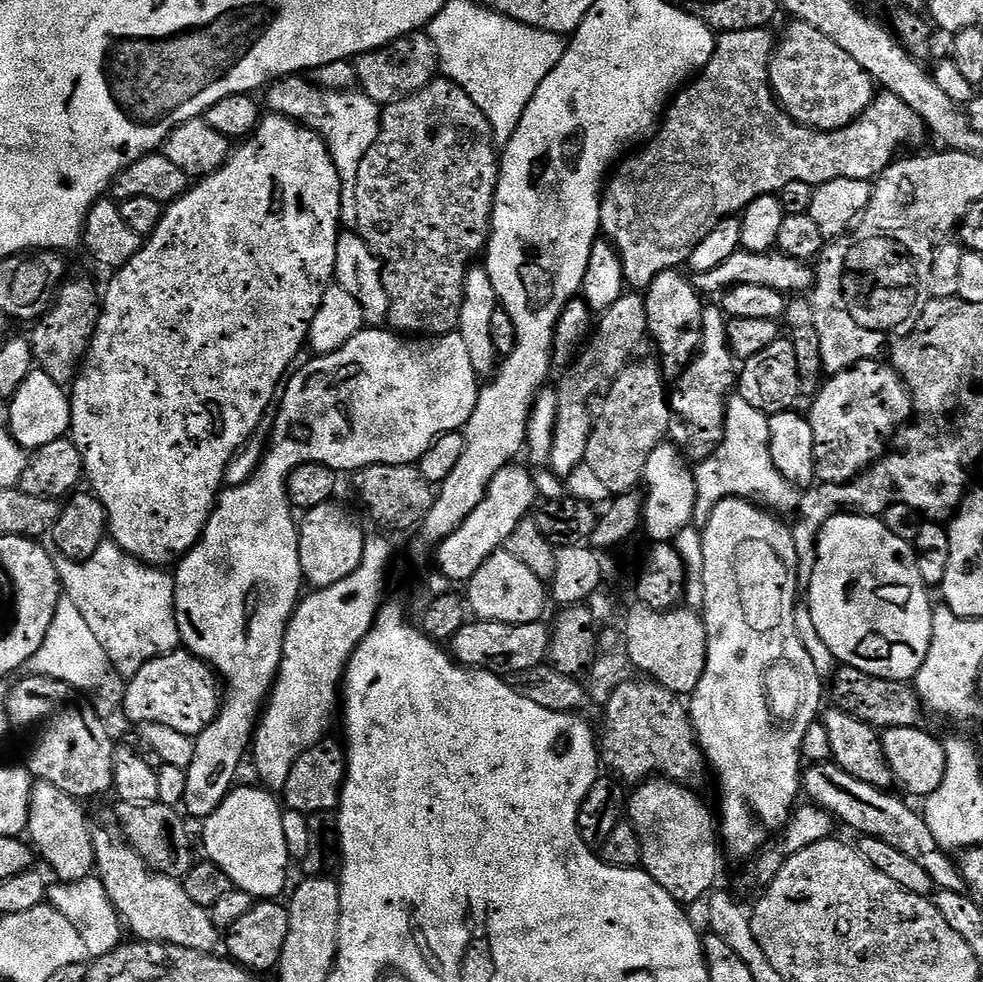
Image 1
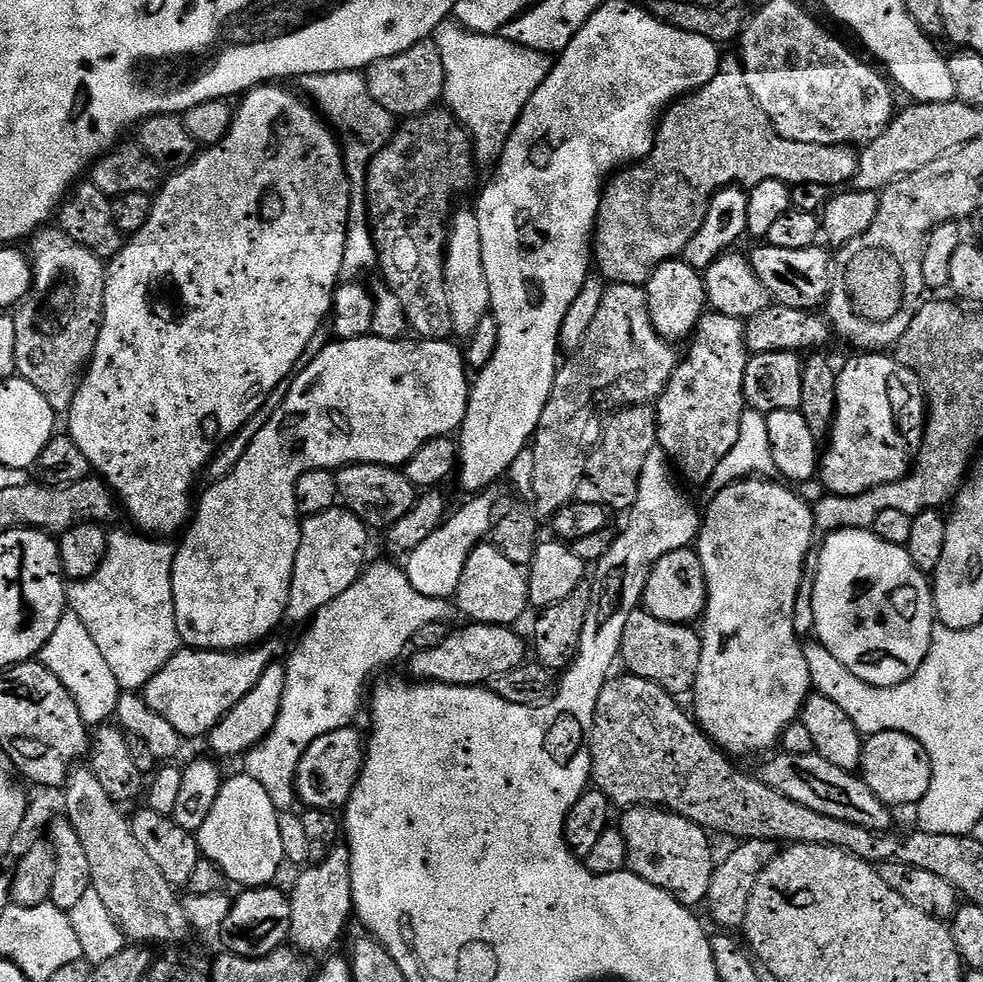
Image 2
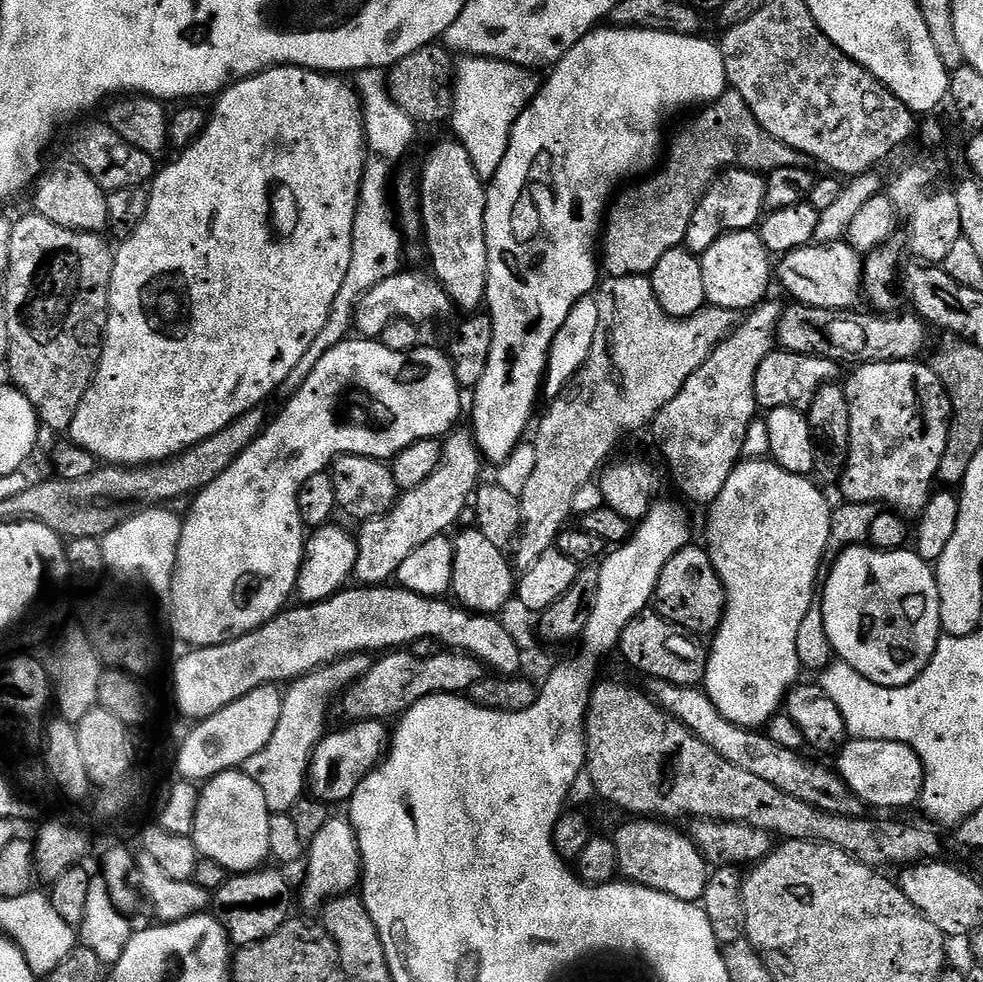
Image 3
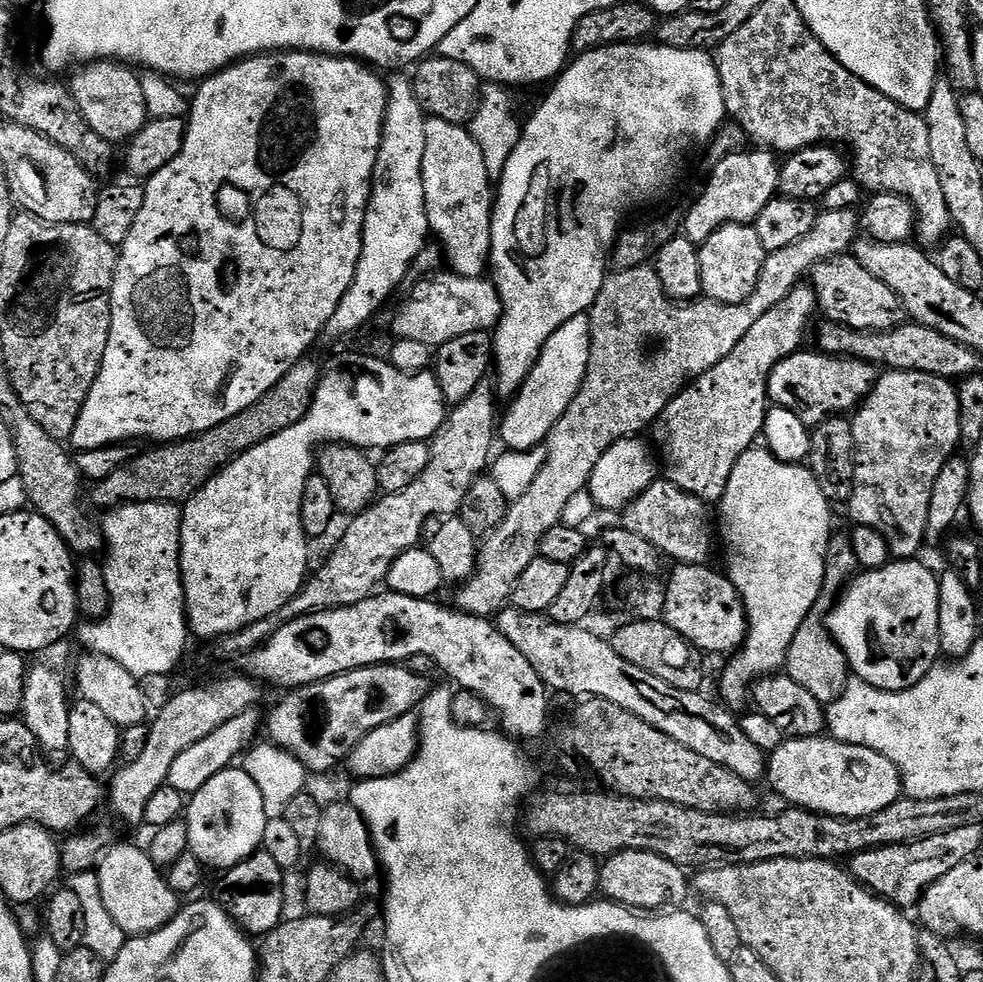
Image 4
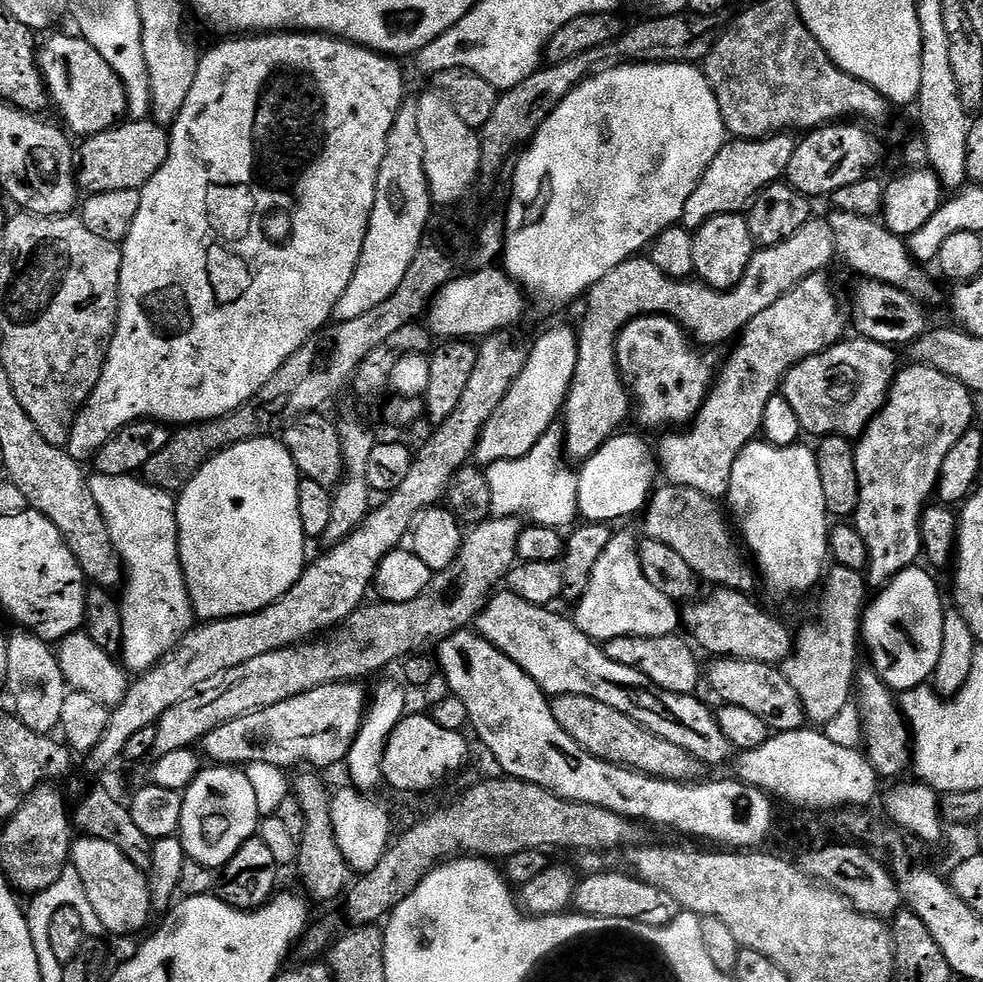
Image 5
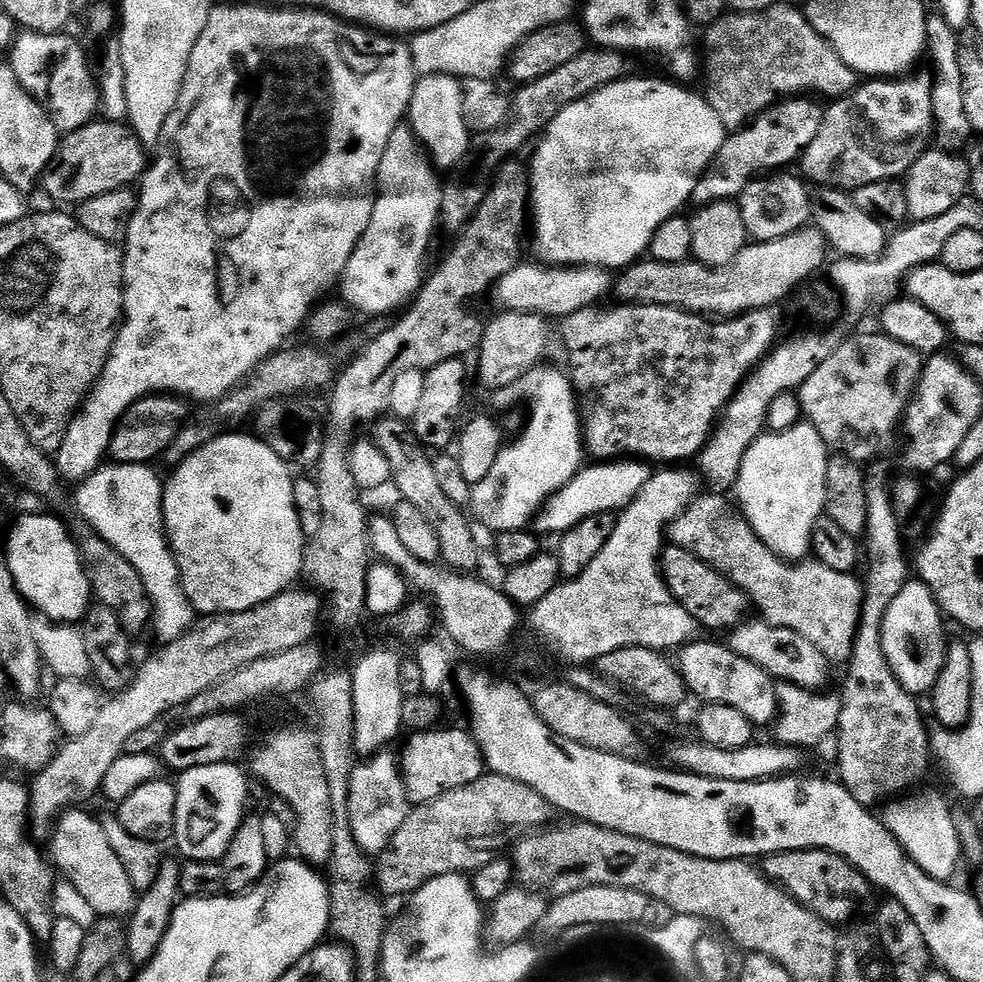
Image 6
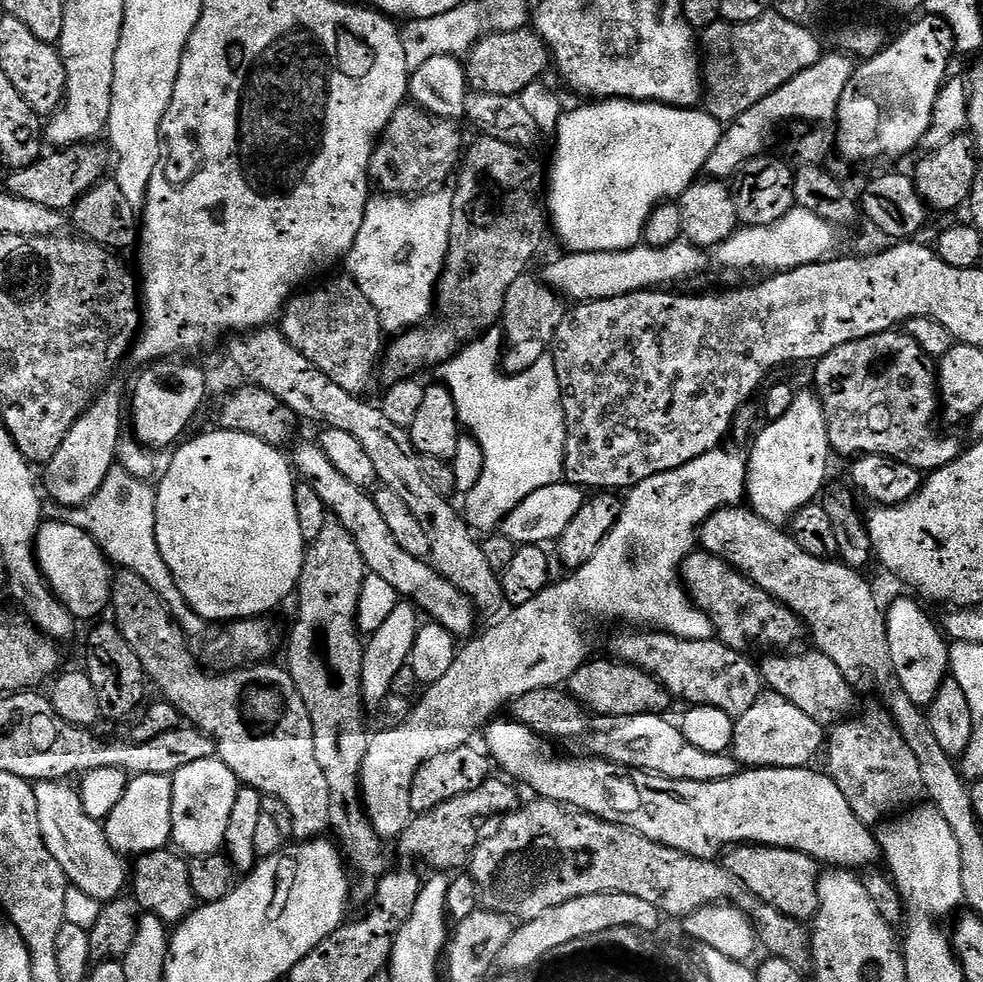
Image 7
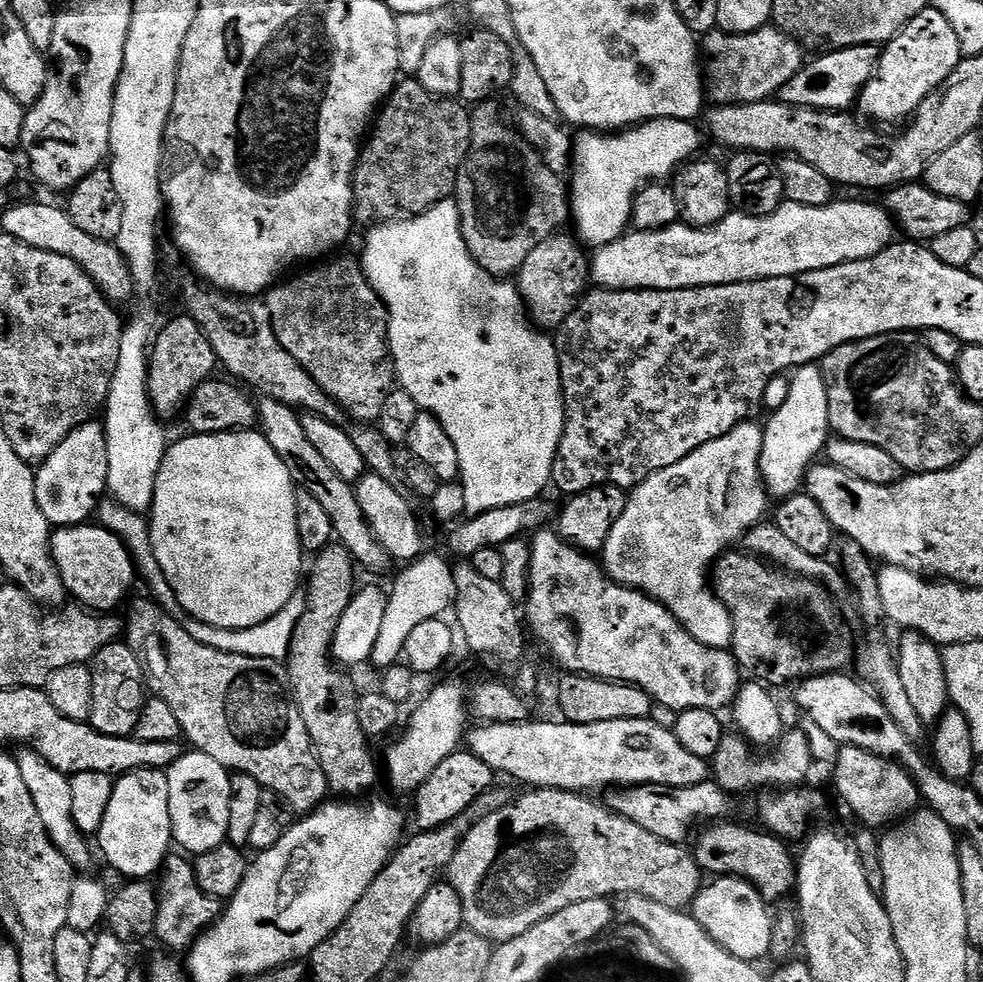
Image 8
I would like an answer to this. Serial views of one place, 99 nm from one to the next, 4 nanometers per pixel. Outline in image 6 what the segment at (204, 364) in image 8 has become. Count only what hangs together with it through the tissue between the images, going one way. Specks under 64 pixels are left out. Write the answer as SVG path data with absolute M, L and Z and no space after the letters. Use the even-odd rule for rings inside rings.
M157 394L144 396L124 411L116 422L116 429L108 447L108 456L117 464L146 464L159 461L165 450L178 438L182 426L188 423L190 408L179 396ZM185 404L185 405L184 405Z

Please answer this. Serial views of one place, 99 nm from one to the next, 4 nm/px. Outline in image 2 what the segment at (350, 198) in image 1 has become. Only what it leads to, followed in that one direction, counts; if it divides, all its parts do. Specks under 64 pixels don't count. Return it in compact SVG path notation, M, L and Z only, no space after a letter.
M359 71L306 74L299 77L298 84L301 88L299 91L315 105L321 117L334 129L344 154L344 169L348 171L352 186L352 201L348 211L348 233L346 250L342 254L340 279L344 282L356 282L361 279L363 272L375 269L378 264L376 244L372 240L372 225L368 222L368 165L391 140L394 120L387 114L368 116L368 78Z

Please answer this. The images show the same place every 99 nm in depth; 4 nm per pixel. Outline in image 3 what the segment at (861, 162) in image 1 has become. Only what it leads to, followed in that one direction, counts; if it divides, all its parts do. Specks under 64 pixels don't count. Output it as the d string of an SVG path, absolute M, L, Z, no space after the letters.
M725 90L718 99L703 105L696 114L696 120L682 125L672 145L669 148L667 145L658 171L641 179L637 188L625 187L611 201L602 225L602 268L603 271L605 268L608 276L648 276L654 266L662 262L662 254L681 247L690 226L690 218L694 218L694 210L698 210L698 202L702 202L706 190L721 172L730 168L745 168L767 174L779 168L799 168L805 163L806 158L801 152L778 142L778 138L766 134L766 130L758 126L758 118L750 114L750 106L746 106L746 102L742 102L742 94L734 90Z

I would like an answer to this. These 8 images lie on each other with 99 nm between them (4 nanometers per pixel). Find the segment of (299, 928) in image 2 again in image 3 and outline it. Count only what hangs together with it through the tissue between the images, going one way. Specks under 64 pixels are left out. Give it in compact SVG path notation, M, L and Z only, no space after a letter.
M329 815L326 826L322 826L321 833L318 838L314 838L314 842L307 845L306 848L306 865L308 869L304 872L304 889L301 890L300 896L298 892L298 900L305 904L308 908L323 909L326 902L331 902L338 896L347 896L353 891L352 888L361 883L362 865L360 863L360 843L356 837L356 831L352 825L351 819L347 815L336 816Z

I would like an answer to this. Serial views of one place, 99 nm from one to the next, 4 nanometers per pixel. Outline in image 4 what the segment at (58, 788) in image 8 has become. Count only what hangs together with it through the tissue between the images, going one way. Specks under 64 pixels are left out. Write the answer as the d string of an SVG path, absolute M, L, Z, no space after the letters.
M111 845L97 863L96 873L106 910L126 936L144 935L160 929L172 921L182 906L179 893L169 886L165 875L142 846Z

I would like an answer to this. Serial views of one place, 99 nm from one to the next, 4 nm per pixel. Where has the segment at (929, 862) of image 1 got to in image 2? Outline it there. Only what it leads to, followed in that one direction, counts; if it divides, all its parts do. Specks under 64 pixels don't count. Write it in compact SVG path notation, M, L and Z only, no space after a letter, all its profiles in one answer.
M781 751L779 755L768 758L773 760L766 761L764 769L758 772L759 779L766 786L778 790L778 794L807 806L809 810L818 810L818 814L830 814L830 818L842 818L842 822L866 826L866 830L886 832L893 827L893 809L882 803L878 794L874 794L859 775L838 770L838 766L826 762L826 758L817 756L815 751L805 756L786 751Z

